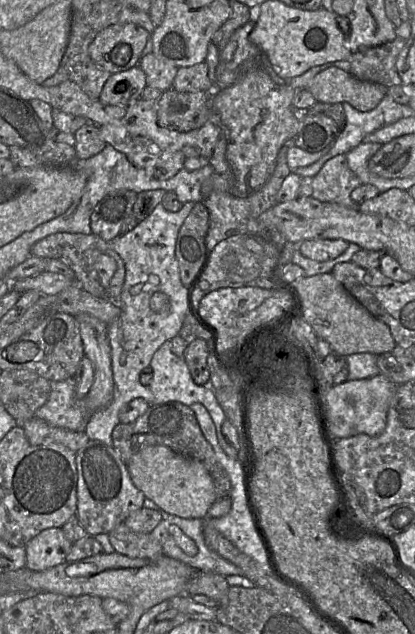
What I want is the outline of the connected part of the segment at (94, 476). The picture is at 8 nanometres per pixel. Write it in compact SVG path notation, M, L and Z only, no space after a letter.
M89 439L76 453L77 470L77 509L76 515L87 535L108 534L133 512L141 509L145 495L132 482L126 464L121 460L113 446L98 440Z

